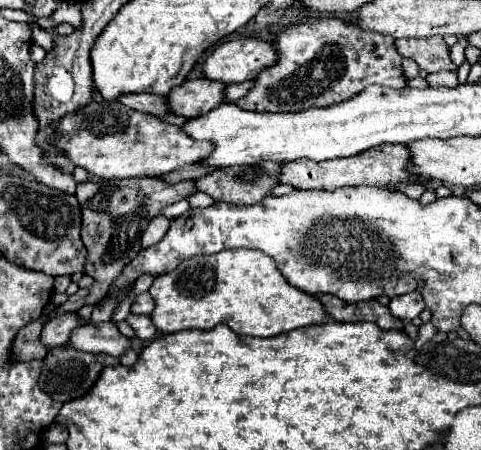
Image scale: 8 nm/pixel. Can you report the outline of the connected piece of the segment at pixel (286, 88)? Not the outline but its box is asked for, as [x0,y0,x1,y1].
[238,18,406,112]

